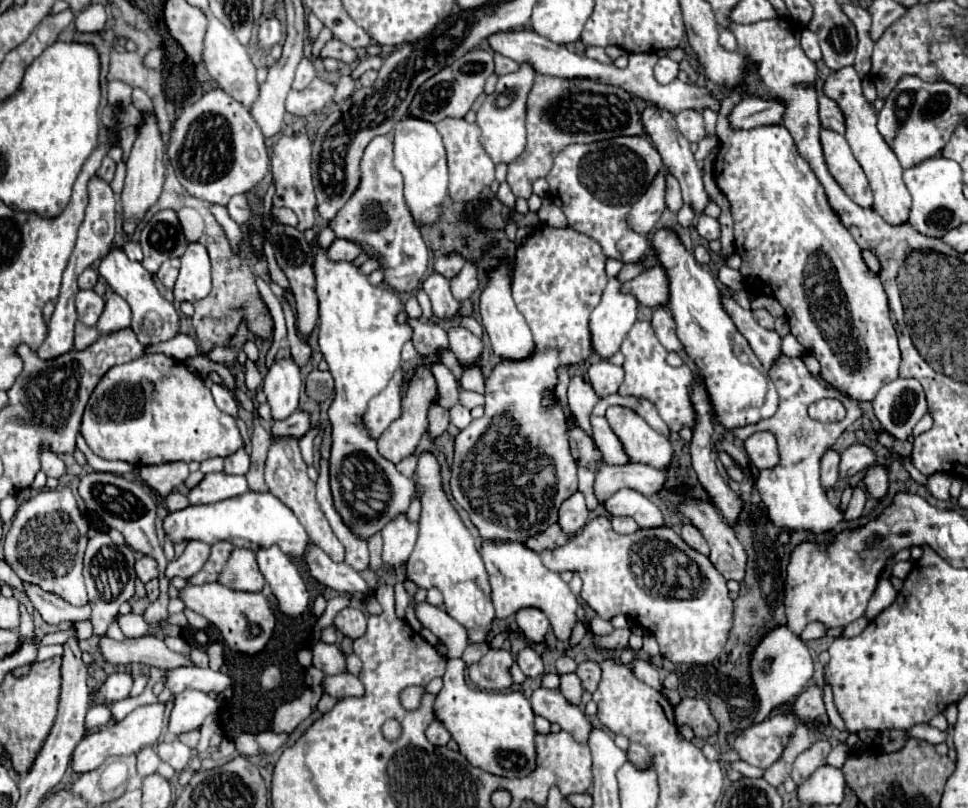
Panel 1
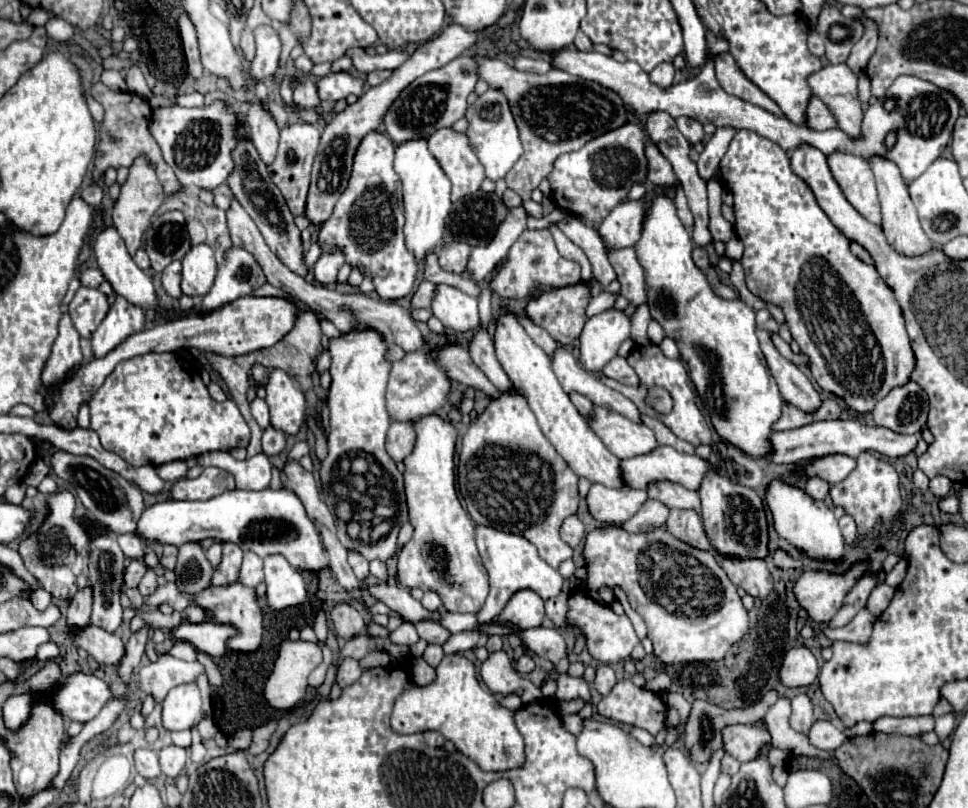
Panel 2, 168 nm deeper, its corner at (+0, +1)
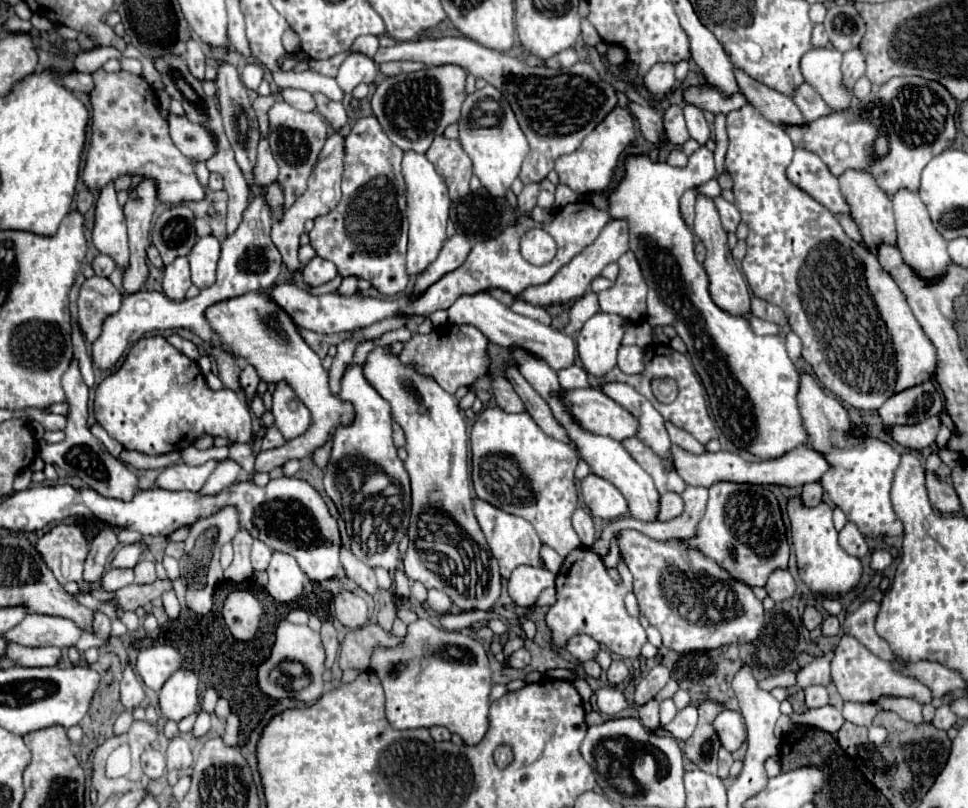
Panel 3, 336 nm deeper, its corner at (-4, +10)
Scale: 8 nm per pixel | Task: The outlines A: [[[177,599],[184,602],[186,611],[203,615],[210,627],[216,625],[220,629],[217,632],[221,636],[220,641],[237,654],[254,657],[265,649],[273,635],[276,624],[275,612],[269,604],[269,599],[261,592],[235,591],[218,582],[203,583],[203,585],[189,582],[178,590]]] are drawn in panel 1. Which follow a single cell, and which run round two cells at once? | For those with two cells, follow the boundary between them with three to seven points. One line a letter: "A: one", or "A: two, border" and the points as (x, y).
A: one

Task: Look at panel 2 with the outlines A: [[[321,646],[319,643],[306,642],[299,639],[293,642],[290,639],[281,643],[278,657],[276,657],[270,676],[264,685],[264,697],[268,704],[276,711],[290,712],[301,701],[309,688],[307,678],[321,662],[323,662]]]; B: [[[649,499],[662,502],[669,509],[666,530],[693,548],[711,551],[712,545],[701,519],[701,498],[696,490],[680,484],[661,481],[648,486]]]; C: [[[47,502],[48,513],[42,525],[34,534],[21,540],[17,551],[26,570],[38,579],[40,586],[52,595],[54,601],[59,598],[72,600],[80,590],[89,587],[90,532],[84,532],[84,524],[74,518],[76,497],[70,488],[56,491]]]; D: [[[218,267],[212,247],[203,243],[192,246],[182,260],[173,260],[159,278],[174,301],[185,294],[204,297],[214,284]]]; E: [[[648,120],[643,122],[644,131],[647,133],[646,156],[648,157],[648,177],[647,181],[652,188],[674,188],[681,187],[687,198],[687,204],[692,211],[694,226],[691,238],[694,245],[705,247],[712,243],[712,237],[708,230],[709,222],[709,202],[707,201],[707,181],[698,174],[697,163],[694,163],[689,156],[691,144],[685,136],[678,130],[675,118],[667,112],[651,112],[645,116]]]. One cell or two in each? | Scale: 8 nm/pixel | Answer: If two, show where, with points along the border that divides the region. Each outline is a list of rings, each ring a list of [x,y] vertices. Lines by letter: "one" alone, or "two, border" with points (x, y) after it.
A: one
B: two, border (669, 509), (672, 507), (692, 509), (699, 516)
C: one
D: two, border (181, 260), (180, 291), (182, 294)
E: two, border (648, 137), (671, 166), (678, 185)

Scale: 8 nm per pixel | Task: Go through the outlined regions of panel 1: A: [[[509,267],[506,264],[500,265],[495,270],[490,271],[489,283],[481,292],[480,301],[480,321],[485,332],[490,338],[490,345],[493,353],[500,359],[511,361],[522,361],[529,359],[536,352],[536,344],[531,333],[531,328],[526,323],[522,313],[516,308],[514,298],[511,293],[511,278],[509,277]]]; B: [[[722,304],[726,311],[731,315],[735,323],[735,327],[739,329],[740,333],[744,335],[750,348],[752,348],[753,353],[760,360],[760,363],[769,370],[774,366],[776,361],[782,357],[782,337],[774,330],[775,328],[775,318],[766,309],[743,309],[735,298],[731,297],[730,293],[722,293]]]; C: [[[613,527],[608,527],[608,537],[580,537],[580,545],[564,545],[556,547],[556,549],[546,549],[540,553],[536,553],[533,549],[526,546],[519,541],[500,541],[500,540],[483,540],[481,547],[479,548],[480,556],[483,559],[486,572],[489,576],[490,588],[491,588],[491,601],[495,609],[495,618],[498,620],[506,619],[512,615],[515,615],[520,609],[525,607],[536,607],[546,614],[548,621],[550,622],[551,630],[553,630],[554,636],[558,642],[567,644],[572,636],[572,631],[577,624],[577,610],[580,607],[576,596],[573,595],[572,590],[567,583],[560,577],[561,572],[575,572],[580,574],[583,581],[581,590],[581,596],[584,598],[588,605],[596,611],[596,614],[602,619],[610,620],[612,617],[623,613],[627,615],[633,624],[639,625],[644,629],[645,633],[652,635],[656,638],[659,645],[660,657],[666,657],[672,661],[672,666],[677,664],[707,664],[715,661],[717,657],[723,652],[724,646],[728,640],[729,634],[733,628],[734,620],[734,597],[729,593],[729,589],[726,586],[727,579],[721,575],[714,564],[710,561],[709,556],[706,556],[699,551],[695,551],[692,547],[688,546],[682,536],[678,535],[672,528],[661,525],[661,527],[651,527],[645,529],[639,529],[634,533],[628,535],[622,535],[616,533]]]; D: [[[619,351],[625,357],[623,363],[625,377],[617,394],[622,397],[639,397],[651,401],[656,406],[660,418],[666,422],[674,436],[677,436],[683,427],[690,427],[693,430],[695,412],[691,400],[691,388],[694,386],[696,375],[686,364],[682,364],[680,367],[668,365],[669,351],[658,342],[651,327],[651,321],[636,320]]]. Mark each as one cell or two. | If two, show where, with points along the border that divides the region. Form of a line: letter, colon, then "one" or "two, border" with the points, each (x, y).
A: one
B: two, border (752, 310), (752, 317), (757, 322), (773, 330)
C: two, border (539, 553), (541, 562), (547, 568), (559, 574)
D: one

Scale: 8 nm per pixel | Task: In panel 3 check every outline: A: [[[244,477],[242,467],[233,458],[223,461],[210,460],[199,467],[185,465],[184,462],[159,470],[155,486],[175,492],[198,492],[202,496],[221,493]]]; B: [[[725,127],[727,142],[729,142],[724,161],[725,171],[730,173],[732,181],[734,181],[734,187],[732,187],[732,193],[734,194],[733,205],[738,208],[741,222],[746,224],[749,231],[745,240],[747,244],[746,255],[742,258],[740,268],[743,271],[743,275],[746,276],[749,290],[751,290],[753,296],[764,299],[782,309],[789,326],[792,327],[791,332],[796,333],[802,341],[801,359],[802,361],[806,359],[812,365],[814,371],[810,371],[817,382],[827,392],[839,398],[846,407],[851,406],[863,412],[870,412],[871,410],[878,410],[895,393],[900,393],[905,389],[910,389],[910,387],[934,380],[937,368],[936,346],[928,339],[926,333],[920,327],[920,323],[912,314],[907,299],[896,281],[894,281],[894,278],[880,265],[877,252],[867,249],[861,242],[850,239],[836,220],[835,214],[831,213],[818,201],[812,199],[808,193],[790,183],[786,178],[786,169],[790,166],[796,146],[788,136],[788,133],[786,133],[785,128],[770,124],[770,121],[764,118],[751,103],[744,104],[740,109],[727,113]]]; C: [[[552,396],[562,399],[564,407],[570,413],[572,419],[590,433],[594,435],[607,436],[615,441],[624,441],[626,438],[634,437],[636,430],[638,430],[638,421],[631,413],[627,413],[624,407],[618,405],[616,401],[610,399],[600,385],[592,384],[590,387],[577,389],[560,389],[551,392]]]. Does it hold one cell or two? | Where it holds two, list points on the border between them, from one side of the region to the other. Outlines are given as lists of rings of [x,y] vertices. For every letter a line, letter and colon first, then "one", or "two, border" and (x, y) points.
A: two, border (217, 462), (201, 487), (196, 491)
B: one
C: one

